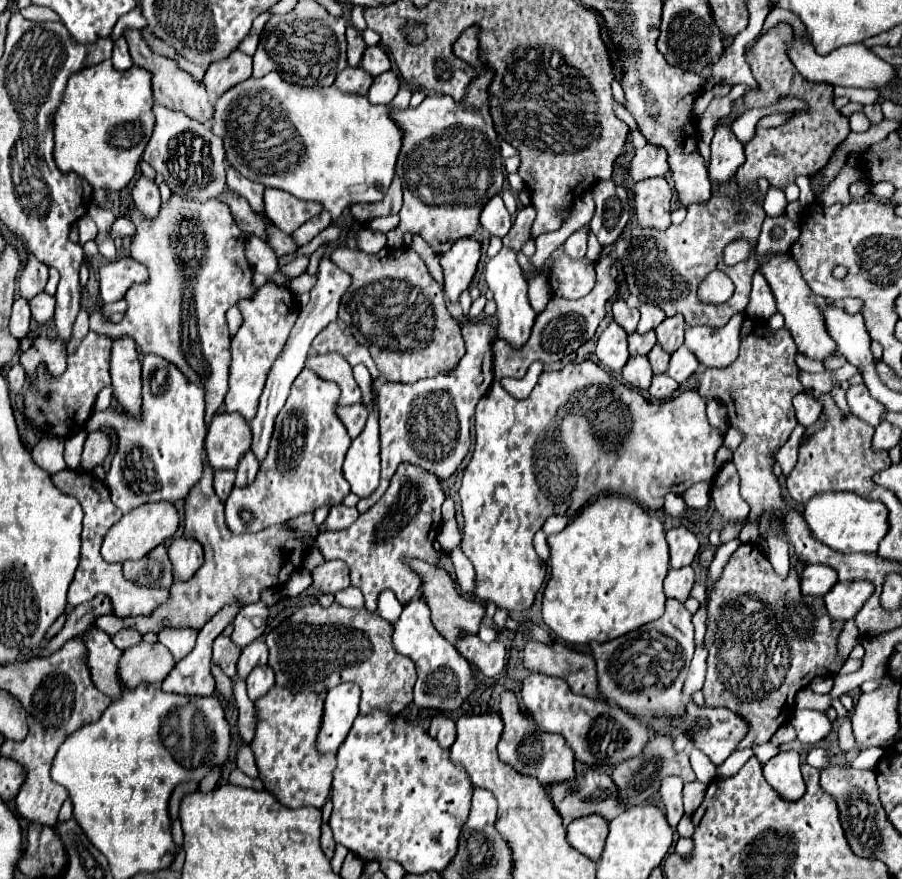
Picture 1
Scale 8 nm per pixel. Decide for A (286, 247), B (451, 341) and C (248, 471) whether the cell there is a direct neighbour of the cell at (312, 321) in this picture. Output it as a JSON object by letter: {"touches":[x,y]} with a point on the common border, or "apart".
{"A":"apart","B":{"touches":[347,288]},"C":{"touches":[254,455]}}

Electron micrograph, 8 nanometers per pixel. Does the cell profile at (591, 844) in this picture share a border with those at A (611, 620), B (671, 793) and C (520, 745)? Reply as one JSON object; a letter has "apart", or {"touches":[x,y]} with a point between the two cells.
{"A":"apart","B":"apart","C":"apart"}

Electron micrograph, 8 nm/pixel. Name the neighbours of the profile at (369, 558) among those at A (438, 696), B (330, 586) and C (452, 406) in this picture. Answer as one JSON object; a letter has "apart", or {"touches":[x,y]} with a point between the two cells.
{"A":{"touches":[410,601]},"B":{"touches":[346,564]},"C":{"touches":[392,477]}}

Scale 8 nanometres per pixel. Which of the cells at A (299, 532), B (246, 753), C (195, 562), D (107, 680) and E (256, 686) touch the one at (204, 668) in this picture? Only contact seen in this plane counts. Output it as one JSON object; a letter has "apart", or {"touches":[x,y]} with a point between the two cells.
{"A":{"touches":[218,612]},"B":"apart","C":"apart","D":"apart","E":"apart"}

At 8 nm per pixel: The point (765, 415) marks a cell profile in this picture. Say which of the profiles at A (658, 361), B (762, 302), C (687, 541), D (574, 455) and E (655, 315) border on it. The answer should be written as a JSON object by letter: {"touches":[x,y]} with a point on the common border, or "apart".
{"A":"apart","B":{"touches":[756,318]},"C":"apart","D":{"touches":[700,395]},"E":"apart"}

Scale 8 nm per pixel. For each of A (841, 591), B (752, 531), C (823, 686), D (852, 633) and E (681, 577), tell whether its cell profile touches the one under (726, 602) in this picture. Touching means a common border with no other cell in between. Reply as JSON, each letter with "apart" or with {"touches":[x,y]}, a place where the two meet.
{"A":{"touches":[828,613]},"B":{"touches":[750,542]},"C":{"touches":[819,676]},"D":{"touches":[836,642]},"E":"apart"}

